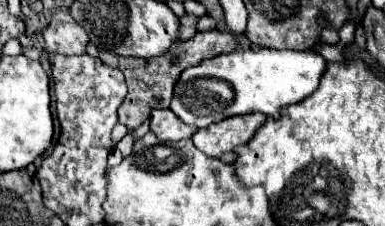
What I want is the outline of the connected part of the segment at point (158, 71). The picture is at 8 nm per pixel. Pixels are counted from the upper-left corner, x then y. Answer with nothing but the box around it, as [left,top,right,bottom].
[101,31,237,129]

